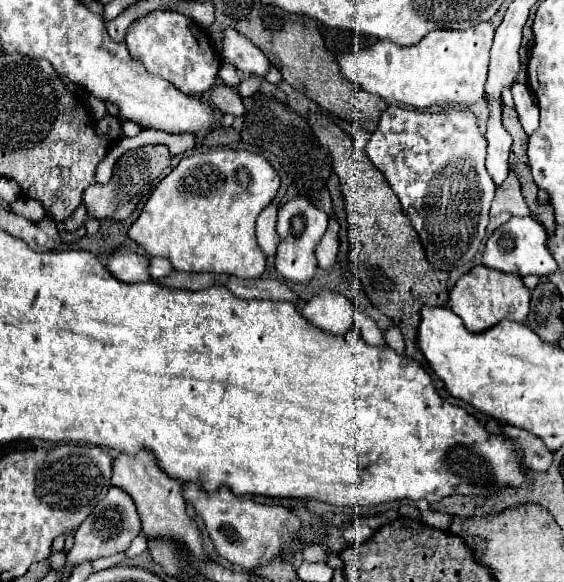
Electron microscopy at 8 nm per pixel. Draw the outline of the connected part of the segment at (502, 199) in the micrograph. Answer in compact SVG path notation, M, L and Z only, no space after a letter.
M509 176L501 186L497 187L493 206L490 208L490 218L502 212L510 213L512 216L530 215L530 210L521 196L520 182L515 176Z

